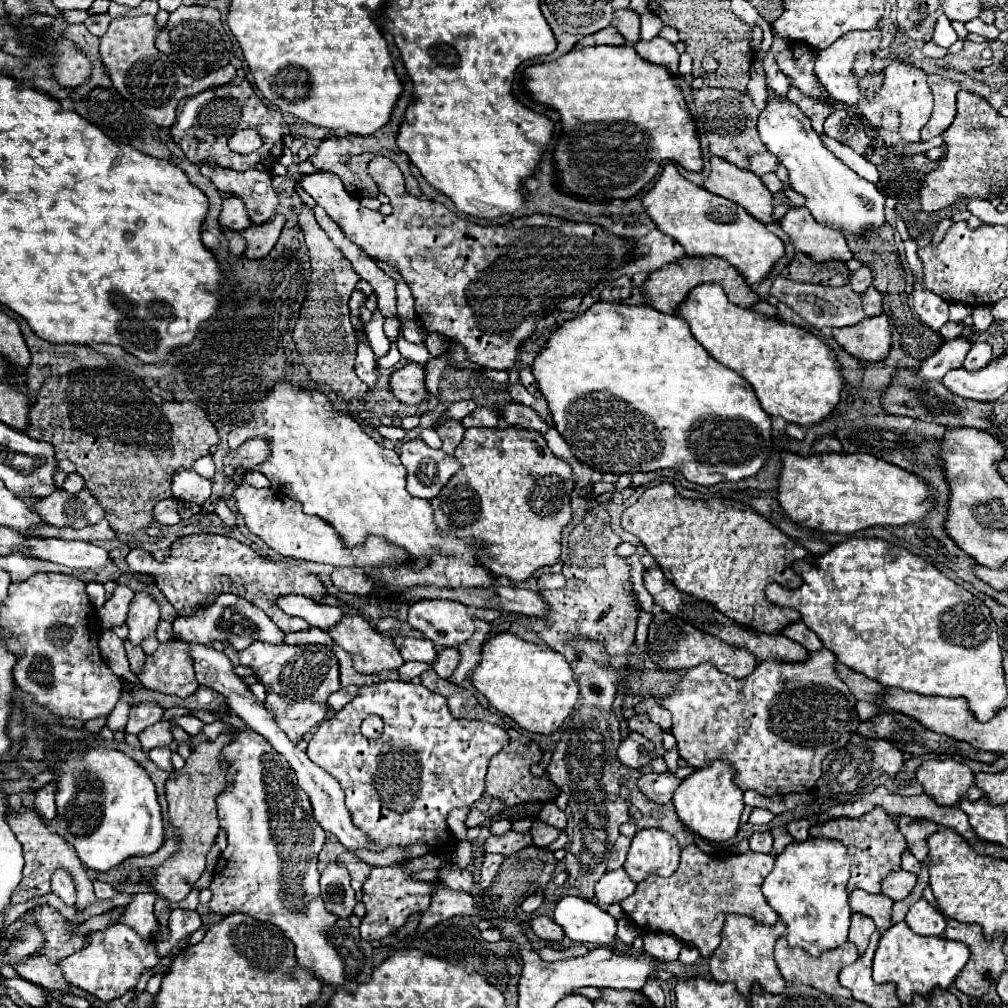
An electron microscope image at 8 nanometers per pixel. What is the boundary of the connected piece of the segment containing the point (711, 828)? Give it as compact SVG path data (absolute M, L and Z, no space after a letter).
M713 760L709 766L703 766L699 770L695 770L693 774L689 774L685 780L681 780L679 788L673 794L673 806L675 812L679 816L679 820L691 828L695 834L707 838L709 842L727 842L737 834L739 828L739 820L743 814L743 790L735 784L735 768L731 768L731 764L725 764L723 760Z

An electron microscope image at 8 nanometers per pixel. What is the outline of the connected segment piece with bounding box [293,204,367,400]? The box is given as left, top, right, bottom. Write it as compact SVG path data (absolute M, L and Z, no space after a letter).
M305 204L299 212L299 226L305 234L305 244L311 258L311 284L307 284L307 296L293 330L293 340L297 342L297 350L305 360L313 382L331 386L331 390L339 392L343 400L363 398L367 386L355 374L357 340L347 306L359 276L351 268L351 262L341 256L339 248L335 248L323 228L317 224L313 210Z

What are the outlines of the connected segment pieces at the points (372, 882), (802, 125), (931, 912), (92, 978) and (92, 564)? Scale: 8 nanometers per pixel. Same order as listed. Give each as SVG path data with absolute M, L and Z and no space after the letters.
M405 860L403 864L395 864L395 866L387 866L387 868L379 868L375 866L371 870L369 880L365 880L363 884L363 904L367 908L367 916L361 920L361 938L363 940L381 940L383 936L395 932L397 928L401 928L407 920L409 914L415 912L425 912L431 904L431 892L433 886L427 882L415 882L411 880L409 874L403 872L403 866L409 860Z
M771 98L767 102L767 108L759 116L757 128L759 138L767 146L767 150L777 156L779 162L787 168L789 186L797 194L807 198L803 206L819 224L831 226L843 236L863 236L865 232L879 232L879 228L885 224L885 196L877 190L875 184L857 176L823 146L821 138L811 128L811 122L795 104L791 104L789 100Z
M921 898L921 900L917 900L909 908L905 922L909 924L909 928L915 934L921 934L921 936L941 936L943 930L945 930L947 918L941 912L937 912L933 906L929 906L925 898Z
M113 924L103 932L95 932L91 936L89 946L85 946L77 954L65 958L61 962L61 970L71 984L97 996L101 1002L111 1002L111 1000L123 996L125 992L133 990L137 986L137 980L143 974L143 970L153 968L159 960L161 958L157 956L157 948L155 948L153 940L139 938L133 928Z
M59 538L49 540L27 540L25 548L31 550L31 556L37 560L49 560L55 564L71 568L99 568L115 566L109 552L103 546L91 542L67 542Z

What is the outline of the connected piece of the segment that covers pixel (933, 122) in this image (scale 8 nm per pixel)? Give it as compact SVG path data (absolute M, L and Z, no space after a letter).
M929 74L927 84L935 96L935 108L933 108L929 122L921 130L921 140L935 138L951 126L951 122L955 118L955 94L959 92L959 86L955 82L947 80L939 74Z

